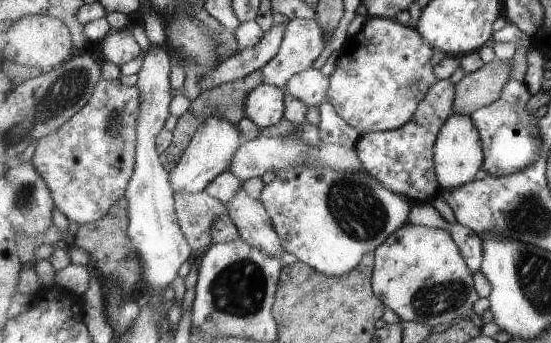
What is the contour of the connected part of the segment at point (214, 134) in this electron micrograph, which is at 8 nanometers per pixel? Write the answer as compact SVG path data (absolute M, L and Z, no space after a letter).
M212 115L204 119L178 166L170 173L171 185L175 194L199 193L206 190L207 186L216 180L216 177L229 170L232 159L242 143L244 143L244 139L237 123L233 123L220 115Z

